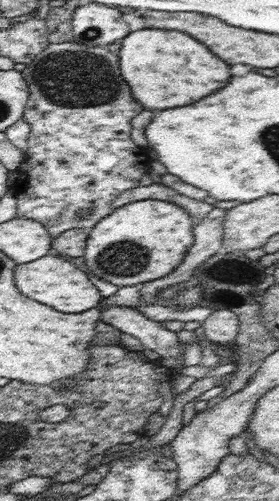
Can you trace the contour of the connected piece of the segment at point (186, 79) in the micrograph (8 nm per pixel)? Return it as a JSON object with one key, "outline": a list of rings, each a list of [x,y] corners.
{"outline":[[[139,29],[122,39],[118,53],[120,72],[129,83],[133,97],[145,109],[169,109],[191,105],[227,85],[231,69],[203,43],[187,33],[169,29]]]}

